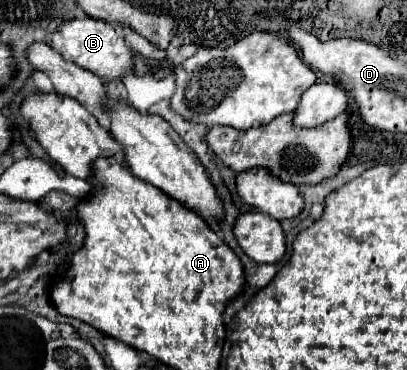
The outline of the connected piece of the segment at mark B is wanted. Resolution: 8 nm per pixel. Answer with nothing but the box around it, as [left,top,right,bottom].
[50,16,132,80]

